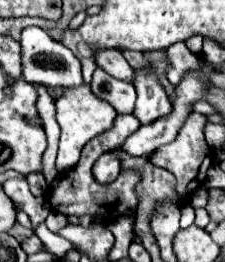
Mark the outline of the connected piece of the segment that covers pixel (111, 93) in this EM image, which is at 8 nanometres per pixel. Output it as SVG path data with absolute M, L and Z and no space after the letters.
M101 68L95 70L91 90L97 98L107 100L119 114L131 114L135 106L135 86L131 82L115 80Z

